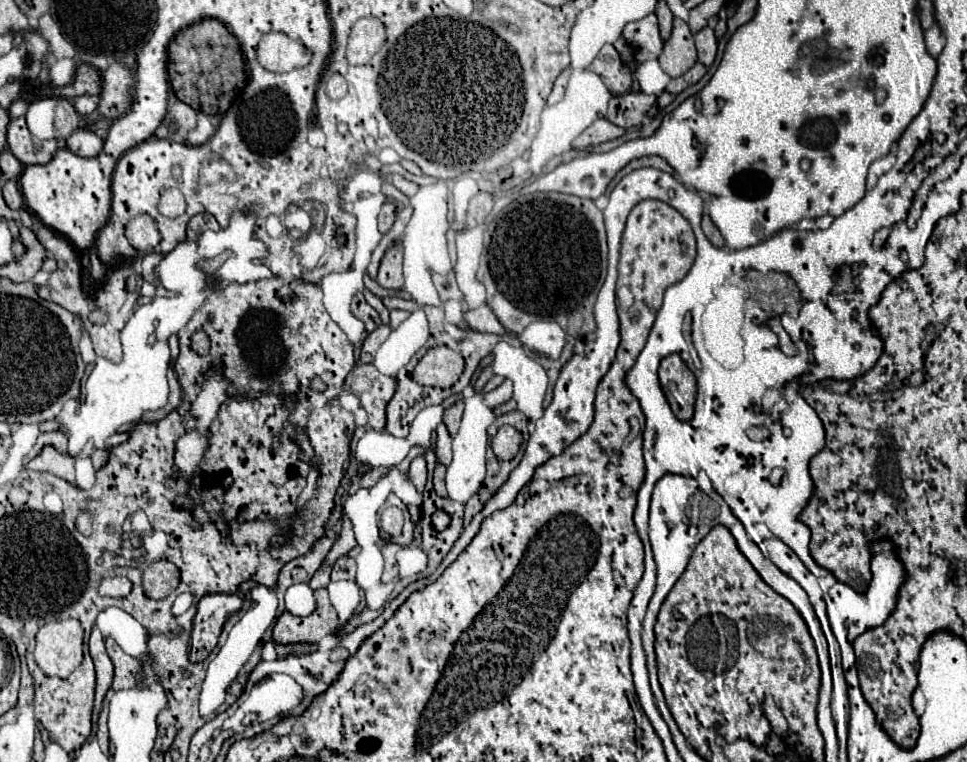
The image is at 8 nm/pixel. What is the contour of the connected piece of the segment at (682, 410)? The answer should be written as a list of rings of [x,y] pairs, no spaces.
[[[677,353],[661,361],[659,381],[675,417],[681,421],[689,421],[693,417],[697,383],[695,383],[695,375],[689,371],[685,361]]]

